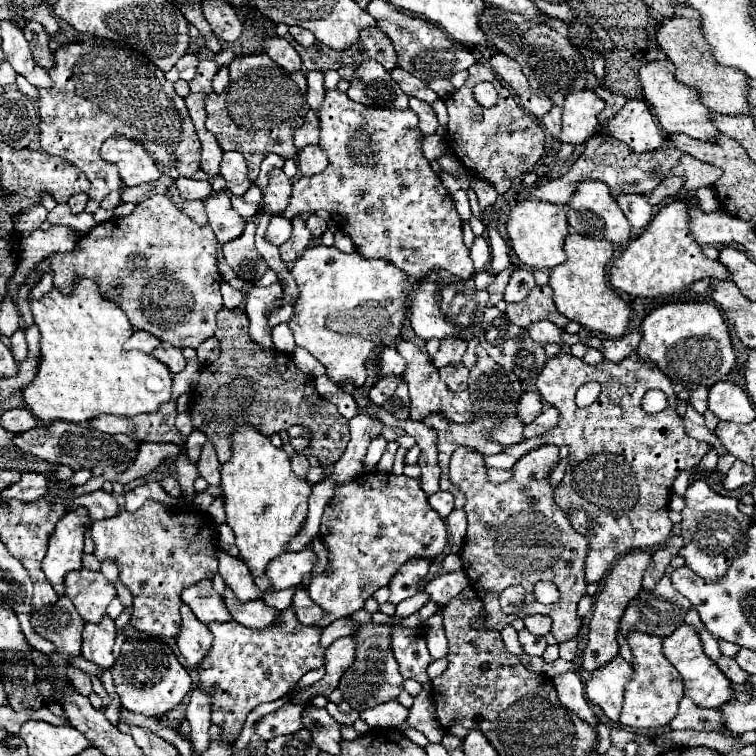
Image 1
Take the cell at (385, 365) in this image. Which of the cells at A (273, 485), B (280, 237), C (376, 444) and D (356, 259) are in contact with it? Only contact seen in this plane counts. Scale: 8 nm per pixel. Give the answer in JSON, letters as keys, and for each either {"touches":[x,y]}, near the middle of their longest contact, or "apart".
{"A":"apart","B":"apart","C":"apart","D":{"touches":[383,346]}}

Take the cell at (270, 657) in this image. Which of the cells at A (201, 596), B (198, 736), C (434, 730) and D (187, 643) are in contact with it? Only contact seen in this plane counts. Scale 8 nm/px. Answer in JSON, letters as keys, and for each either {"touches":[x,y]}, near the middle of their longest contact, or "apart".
{"A":{"touches":[220,621]},"B":{"touches":[212,701]},"C":"apart","D":{"touches":[210,645]}}

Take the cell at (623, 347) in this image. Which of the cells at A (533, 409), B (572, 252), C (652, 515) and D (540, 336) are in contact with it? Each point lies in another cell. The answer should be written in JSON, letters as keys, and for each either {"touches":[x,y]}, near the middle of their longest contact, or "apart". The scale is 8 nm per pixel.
{"A":"apart","B":{"touches":[619,336]},"C":{"touches":[621,360]},"D":"apart"}

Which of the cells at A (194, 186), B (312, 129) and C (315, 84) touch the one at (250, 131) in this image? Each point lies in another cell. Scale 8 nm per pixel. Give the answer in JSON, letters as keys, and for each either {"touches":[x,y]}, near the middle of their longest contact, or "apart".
{"A":"apart","B":{"touches":[295,128]},"C":{"touches":[306,92]}}

